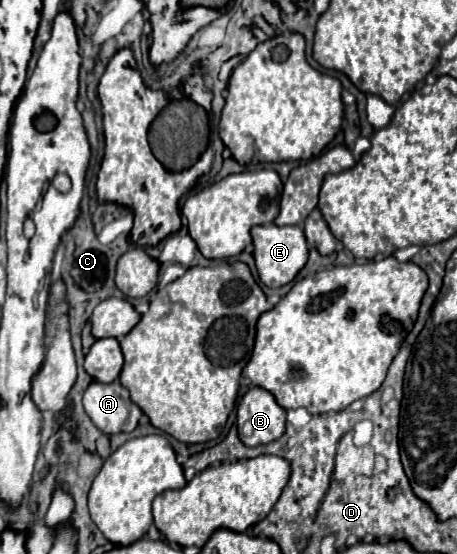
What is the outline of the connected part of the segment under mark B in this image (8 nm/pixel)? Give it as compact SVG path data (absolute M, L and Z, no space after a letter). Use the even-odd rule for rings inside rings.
M251 388L237 406L237 427L245 446L269 444L285 432L285 408L263 388Z

